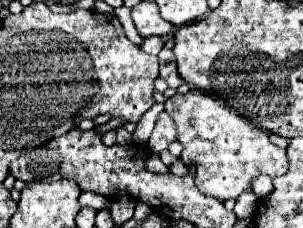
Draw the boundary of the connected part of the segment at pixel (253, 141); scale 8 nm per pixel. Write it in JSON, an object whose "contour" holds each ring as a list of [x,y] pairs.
{"contour":[[[190,86],[186,94],[168,98],[166,112],[176,122],[178,142],[184,146],[180,160],[184,164],[196,164],[196,186],[202,194],[214,196],[224,202],[230,198],[238,198],[238,194],[242,194],[244,190],[250,190],[252,178],[256,178],[258,174],[276,178],[286,172],[286,150],[270,142],[270,132],[258,126],[250,126],[246,118],[242,118],[204,90],[196,90]]]}

